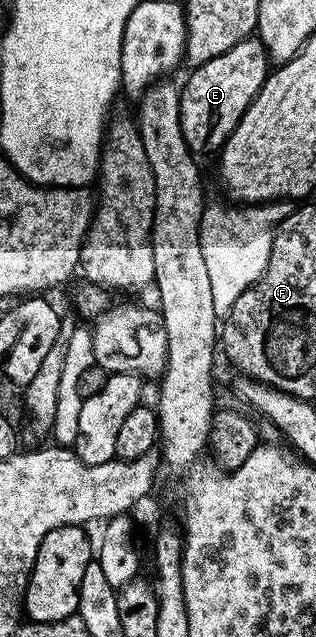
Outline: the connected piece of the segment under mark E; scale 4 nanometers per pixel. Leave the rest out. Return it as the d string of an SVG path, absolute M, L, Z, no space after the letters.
M256 36L235 43L231 51L223 51L215 59L196 66L186 79L181 91L181 126L183 139L187 139L194 154L216 154L241 121L247 107L257 97L265 78L271 72L269 53Z

